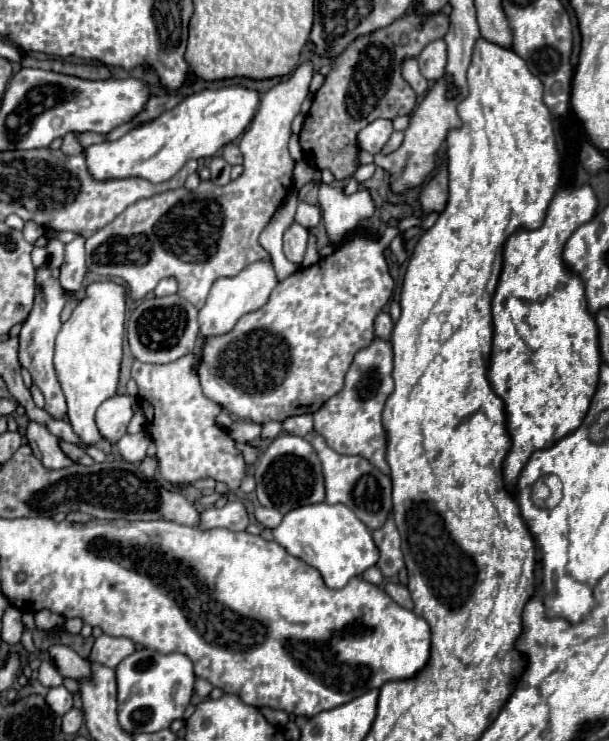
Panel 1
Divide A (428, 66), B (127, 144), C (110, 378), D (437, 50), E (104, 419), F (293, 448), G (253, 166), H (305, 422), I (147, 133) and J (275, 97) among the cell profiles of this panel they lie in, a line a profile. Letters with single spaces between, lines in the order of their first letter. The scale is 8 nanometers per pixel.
A D
B I
C
E
F
G J
H

